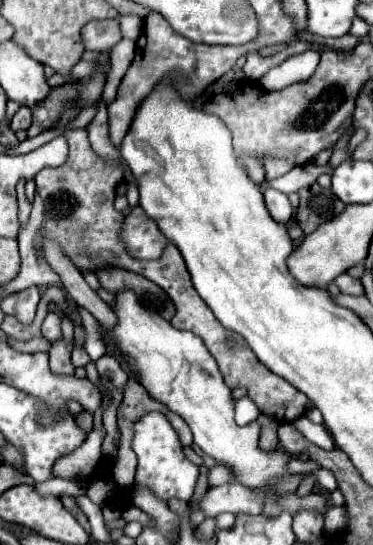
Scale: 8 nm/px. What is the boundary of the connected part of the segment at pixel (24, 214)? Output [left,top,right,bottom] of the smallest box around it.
[18,184,30,226]

